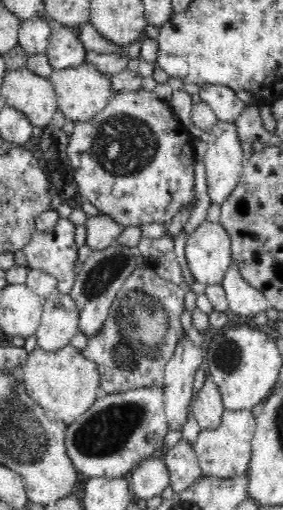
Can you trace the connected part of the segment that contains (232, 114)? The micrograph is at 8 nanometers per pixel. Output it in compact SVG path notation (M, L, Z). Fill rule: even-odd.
M203 84L199 88L199 95L213 109L218 121L234 123L248 106L236 97L236 91L222 85Z

